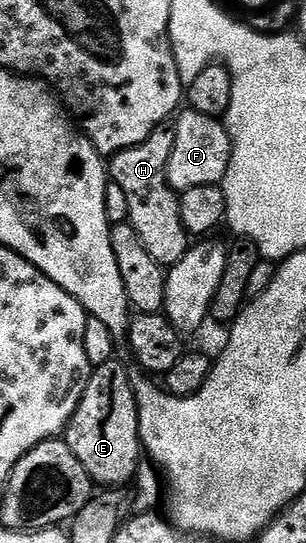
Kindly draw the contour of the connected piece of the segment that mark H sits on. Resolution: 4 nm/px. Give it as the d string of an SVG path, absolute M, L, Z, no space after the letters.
M167 123L155 128L146 142L130 146L130 150L122 150L110 160L111 183L122 186L122 191L126 193L127 223L138 230L138 238L142 238L142 246L146 246L150 258L166 270L177 264L190 247L188 231L186 226L182 226L180 197L169 186L166 174L173 146L174 128Z

